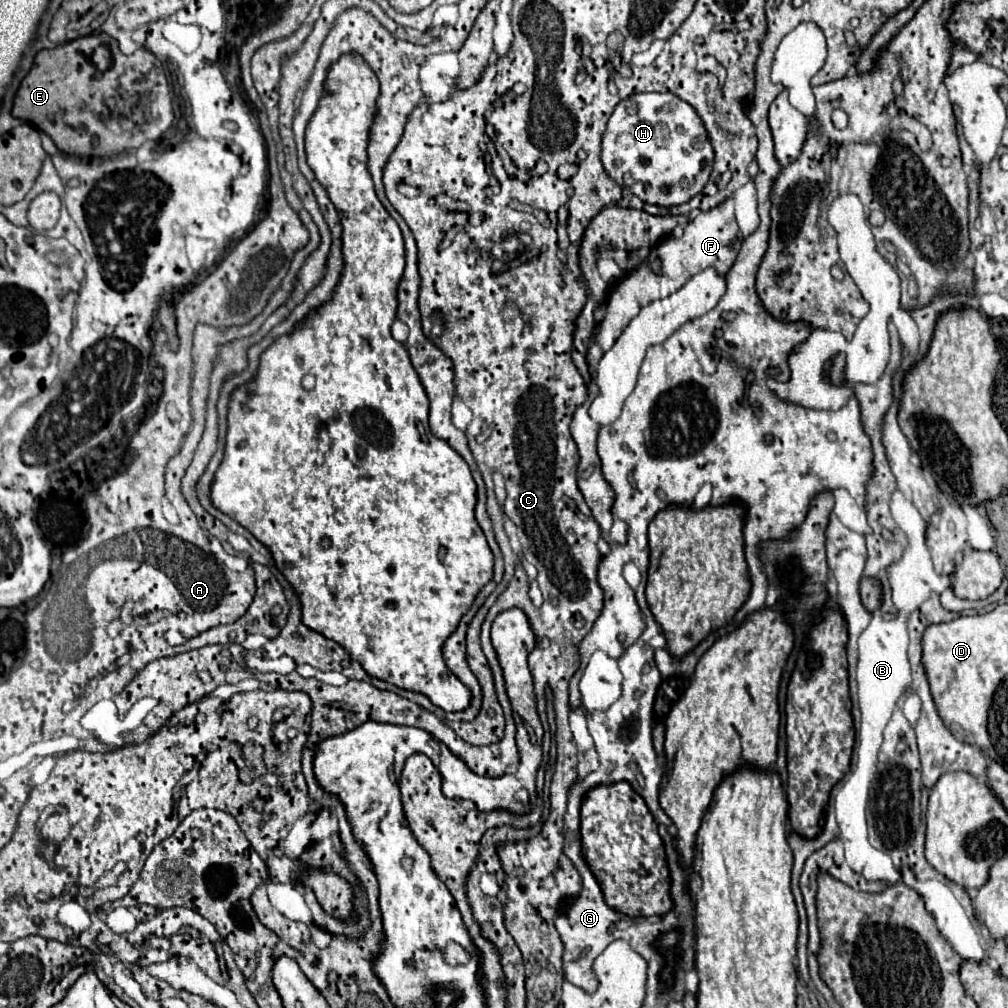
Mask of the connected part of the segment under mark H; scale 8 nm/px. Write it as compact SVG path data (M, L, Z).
M637 93L623 99L615 107L603 135L601 161L609 177L637 195L643 203L671 207L689 201L705 187L713 165L713 147L709 143L709 137L705 135L705 129L701 127L699 115L685 101L681 101L673 93Z

